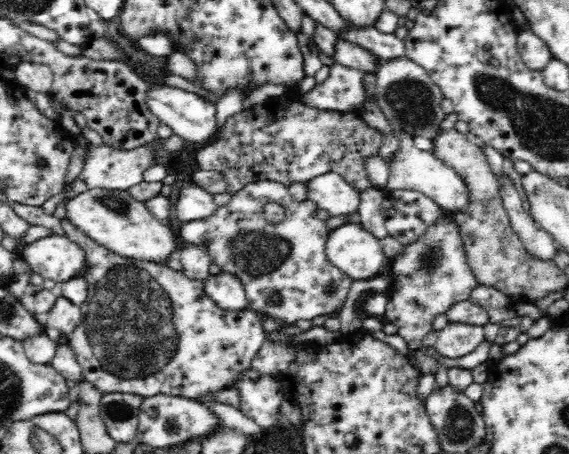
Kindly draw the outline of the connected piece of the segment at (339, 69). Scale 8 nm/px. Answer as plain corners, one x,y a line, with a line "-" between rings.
335,62
327,79
311,90
300,94
309,107
330,112
357,111
365,99
362,71

